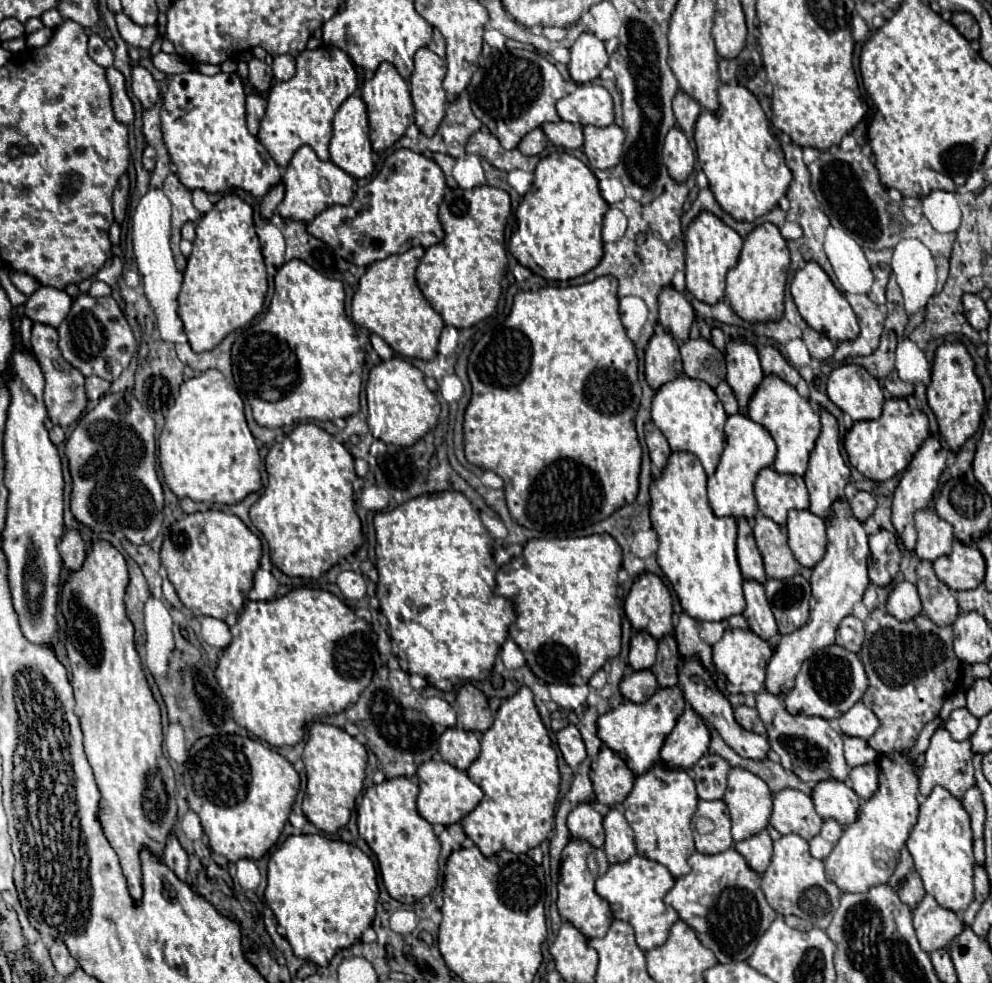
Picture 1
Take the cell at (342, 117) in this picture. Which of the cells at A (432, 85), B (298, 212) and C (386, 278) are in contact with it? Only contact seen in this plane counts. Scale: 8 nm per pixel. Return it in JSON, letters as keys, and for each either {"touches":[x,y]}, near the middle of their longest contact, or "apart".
{"A":"apart","B":{"touches":[342,170]},"C":"apart"}

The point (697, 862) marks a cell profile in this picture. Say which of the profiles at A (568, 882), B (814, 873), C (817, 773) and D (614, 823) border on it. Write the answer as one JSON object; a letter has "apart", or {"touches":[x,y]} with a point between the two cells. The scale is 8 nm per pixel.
{"A":"apart","B":{"touches":[765,896]},"C":"apart","D":"apart"}

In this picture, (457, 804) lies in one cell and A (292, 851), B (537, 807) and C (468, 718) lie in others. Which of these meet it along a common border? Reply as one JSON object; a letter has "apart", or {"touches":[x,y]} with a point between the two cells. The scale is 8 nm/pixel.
{"A":"apart","B":{"touches":[479,788]},"C":"apart"}

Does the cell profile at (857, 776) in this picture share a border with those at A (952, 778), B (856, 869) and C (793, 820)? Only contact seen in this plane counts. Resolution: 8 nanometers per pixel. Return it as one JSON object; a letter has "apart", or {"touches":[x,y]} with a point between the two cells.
{"A":"apart","B":{"touches":[876,783]},"C":"apart"}

